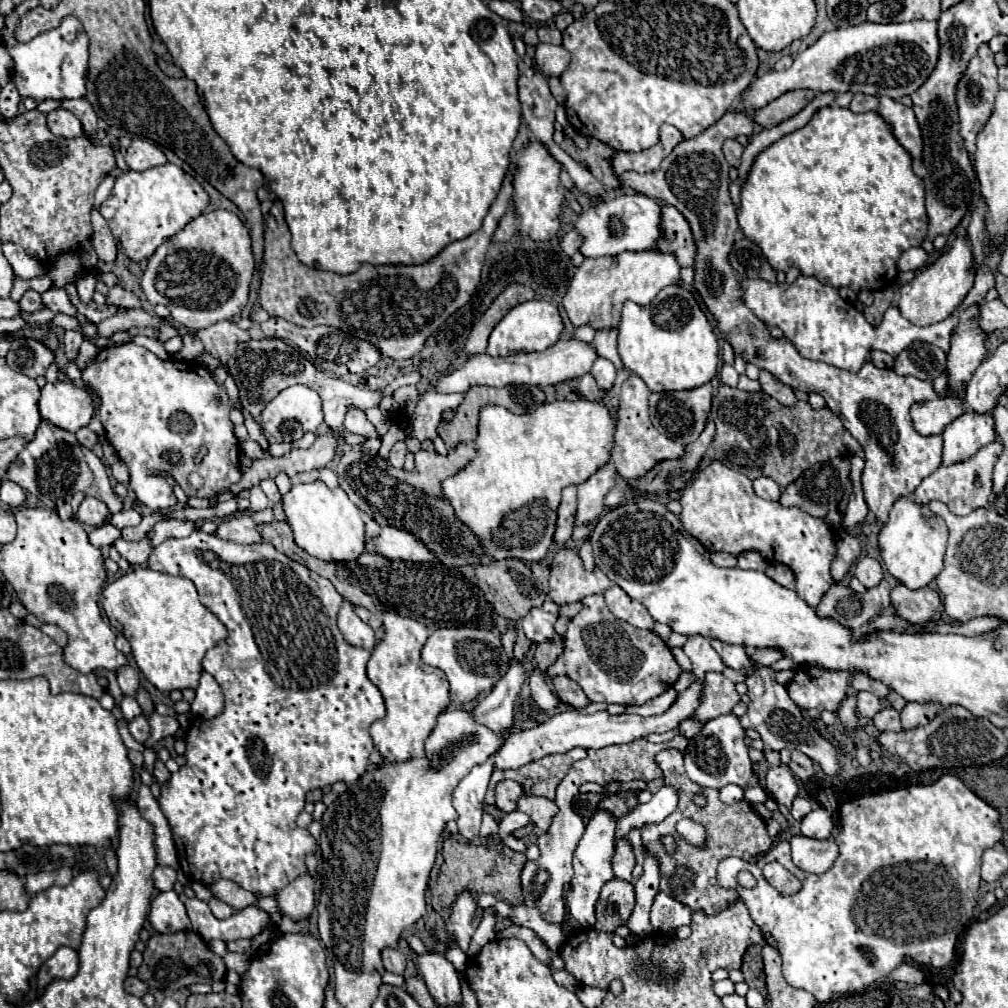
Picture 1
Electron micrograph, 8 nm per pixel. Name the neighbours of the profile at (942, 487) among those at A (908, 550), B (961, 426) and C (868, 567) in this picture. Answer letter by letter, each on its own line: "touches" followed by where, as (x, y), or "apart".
A: touches (917, 503)
B: touches (970, 457)
C: apart

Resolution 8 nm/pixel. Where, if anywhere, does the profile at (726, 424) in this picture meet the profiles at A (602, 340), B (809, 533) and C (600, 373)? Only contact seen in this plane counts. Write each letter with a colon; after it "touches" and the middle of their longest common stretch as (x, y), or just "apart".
A: apart
B: touches (732, 468)
C: apart

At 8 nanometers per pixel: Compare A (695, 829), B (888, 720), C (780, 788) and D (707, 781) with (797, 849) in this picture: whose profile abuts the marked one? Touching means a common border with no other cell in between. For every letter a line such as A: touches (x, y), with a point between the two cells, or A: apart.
A: apart
B: apart
C: apart
D: apart

